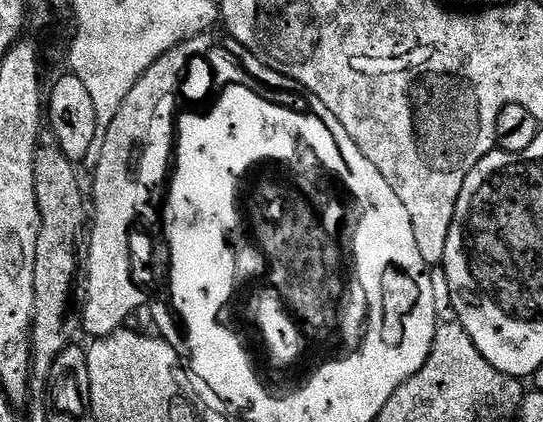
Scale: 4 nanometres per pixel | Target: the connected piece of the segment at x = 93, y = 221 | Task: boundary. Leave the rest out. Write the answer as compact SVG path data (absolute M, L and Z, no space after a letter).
M205 32L196 34L190 40L178 43L174 48L170 48L162 56L158 56L158 60L154 60L154 64L150 64L150 68L146 68L146 72L142 72L142 76L134 84L134 88L130 88L130 92L126 96L126 100L122 100L122 108L118 108L118 112L114 115L114 121L111 122L110 128L106 128L106 136L99 143L96 158L96 175L92 178L92 194L90 190L90 230L92 226L92 235L87 235L86 246L92 251L86 254L86 270L88 266L88 291L84 294L84 330L89 334L89 339L95 340L105 338L121 329L125 325L124 322L136 309L141 309L145 305L140 298L140 294L136 292L132 282L128 280L126 272L126 263L128 262L128 254L124 252L126 244L126 235L128 234L128 218L132 218L132 202L136 202L136 194L132 182L128 182L128 154L132 154L132 142L136 142L139 135L144 134L146 127L152 121L153 110L156 110L157 103L172 90L175 86L176 77L184 70L184 62L192 57L192 54L200 53L206 50L210 54L217 49L216 42L212 39L211 33Z

